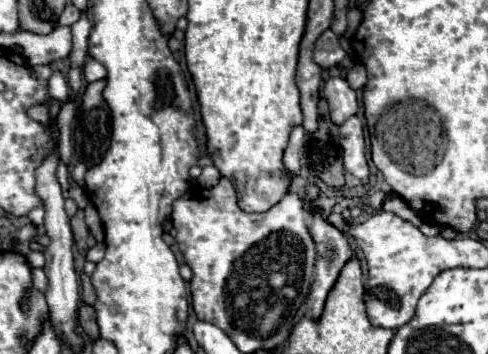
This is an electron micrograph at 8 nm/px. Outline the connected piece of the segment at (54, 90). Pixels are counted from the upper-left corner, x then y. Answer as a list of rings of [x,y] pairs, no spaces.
[[[54,72],[52,78],[48,80],[48,88],[50,88],[50,96],[60,100],[60,102],[66,102],[70,92],[68,92],[68,82],[66,78],[60,74],[60,72]]]

